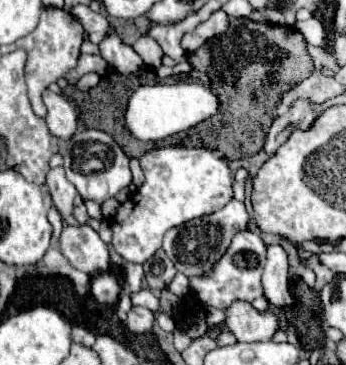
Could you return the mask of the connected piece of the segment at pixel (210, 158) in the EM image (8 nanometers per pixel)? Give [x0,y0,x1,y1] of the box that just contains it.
[111,147,233,263]

